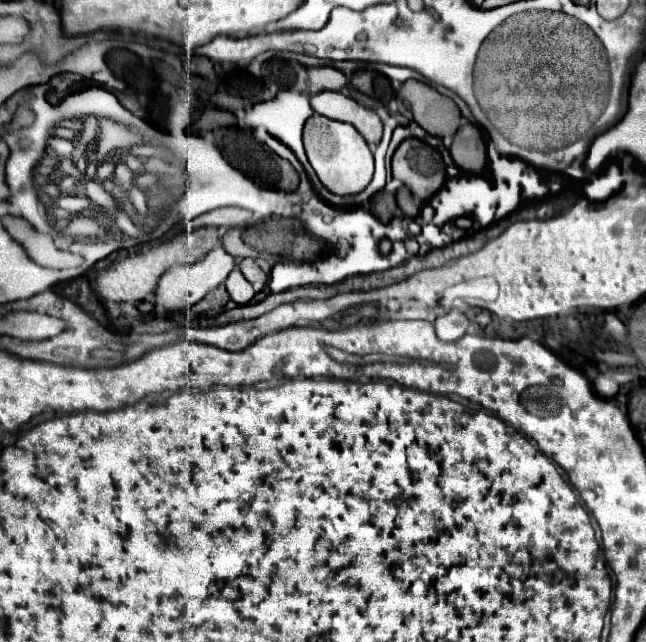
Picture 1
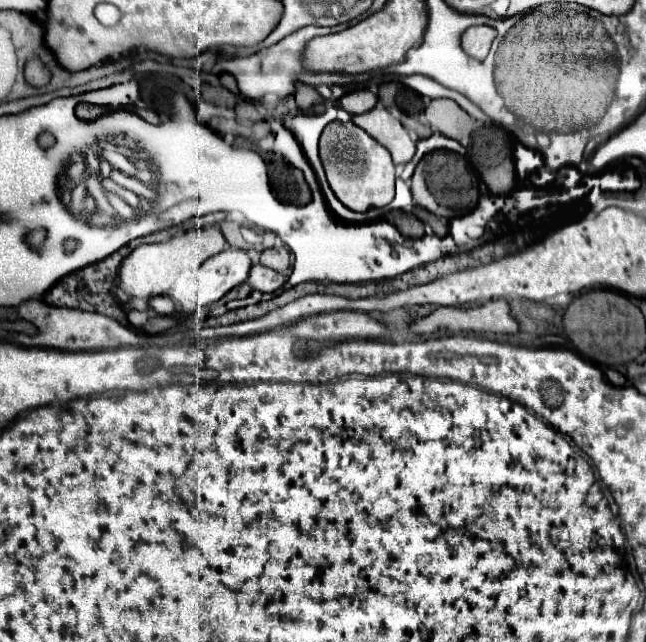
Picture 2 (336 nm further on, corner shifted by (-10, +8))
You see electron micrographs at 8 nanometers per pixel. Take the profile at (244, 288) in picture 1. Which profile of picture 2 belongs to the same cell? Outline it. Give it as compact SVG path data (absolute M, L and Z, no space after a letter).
M253 265L251 275L249 275L249 285L261 293L275 293L277 289L283 287L287 277L275 269L269 269L265 265Z

